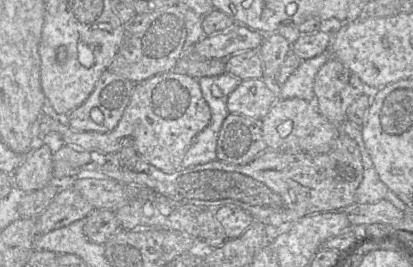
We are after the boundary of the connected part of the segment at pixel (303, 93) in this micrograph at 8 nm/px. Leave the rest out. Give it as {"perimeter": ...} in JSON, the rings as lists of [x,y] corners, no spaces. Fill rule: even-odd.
{"perimeter":[[[331,47],[322,54],[306,59],[286,82],[276,88],[279,99],[299,98],[313,103],[315,101],[314,82],[318,71],[332,57]]]}

